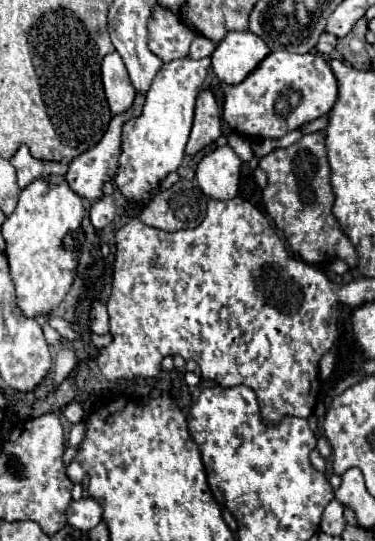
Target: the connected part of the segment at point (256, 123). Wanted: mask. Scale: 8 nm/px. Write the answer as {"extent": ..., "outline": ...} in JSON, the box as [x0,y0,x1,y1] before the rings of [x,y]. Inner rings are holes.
{"extent":[223,51,337,139],"outline":[[[273,51],[243,83],[227,85],[223,93],[223,119],[235,133],[247,139],[279,139],[331,111],[337,99],[337,79],[319,53],[295,55],[289,51]]]}

